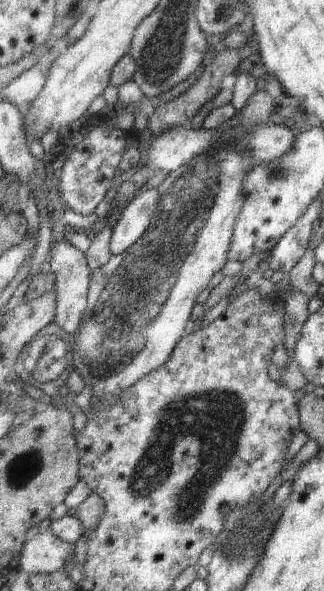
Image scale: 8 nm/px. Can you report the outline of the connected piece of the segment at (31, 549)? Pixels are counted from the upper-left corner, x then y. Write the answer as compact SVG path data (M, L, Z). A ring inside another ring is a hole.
M51 530L36 533L23 544L19 568L32 575L49 575L64 571L65 563L73 559L75 545L55 537Z

